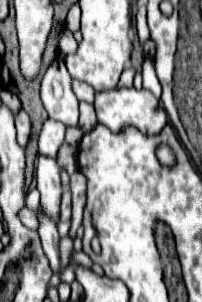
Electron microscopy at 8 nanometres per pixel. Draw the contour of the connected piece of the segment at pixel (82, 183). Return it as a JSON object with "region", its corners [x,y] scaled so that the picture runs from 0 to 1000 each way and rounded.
{"region":[[[381,563],[347,586],[347,629],[356,639],[356,725],[337,781],[361,791],[376,785],[381,762],[411,728],[411,699],[426,672],[426,623],[431,596],[421,583]]]}

